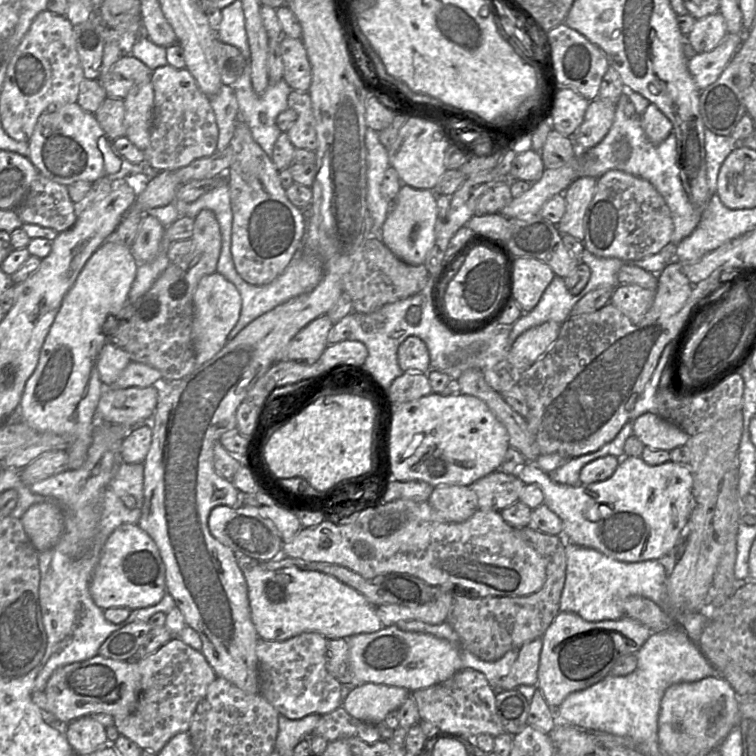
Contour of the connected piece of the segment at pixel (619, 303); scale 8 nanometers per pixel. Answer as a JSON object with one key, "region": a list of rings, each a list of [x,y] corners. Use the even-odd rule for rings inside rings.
{"region":[[[620,284],[614,289],[610,303],[633,323],[639,323],[652,307],[656,290],[634,284]]]}

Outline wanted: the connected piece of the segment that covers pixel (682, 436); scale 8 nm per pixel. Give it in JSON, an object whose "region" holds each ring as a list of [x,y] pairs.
{"region":[[[652,412],[635,419],[633,436],[645,447],[666,451],[686,445],[690,438],[683,430]]]}

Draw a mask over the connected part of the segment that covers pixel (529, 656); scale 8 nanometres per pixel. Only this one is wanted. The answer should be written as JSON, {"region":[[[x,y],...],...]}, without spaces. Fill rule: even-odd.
{"region":[[[542,638],[524,644],[518,650],[518,657],[509,674],[500,680],[500,687],[496,692],[516,689],[523,684],[537,687],[542,646]]]}

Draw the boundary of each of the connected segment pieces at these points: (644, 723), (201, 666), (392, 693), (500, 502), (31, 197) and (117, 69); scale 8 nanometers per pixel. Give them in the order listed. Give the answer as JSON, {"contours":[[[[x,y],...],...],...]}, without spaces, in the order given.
{"contours":[[[[683,629],[652,633],[635,654],[638,664],[632,673],[625,676],[609,674],[592,686],[569,694],[560,706],[554,709],[558,720],[590,732],[606,732],[626,736],[637,743],[653,743],[658,741],[658,717],[661,700],[666,689],[673,684],[695,682],[717,675],[716,668],[704,657],[697,643],[692,641]]],[[[174,636],[152,654],[137,661],[141,675],[140,694],[135,710],[126,717],[114,717],[121,735],[136,743],[142,750],[158,754],[176,734],[188,732],[192,716],[199,702],[205,697],[209,685],[217,678],[204,655]]],[[[364,683],[350,691],[342,706],[353,717],[382,726],[387,714],[398,710],[410,694],[401,687]]],[[[499,469],[468,487],[478,497],[478,509],[500,512],[519,501],[525,484],[516,475]]],[[[40,173],[23,201],[13,210],[23,223],[52,228],[58,233],[70,229],[77,219],[67,186]]],[[[123,54],[98,80],[107,97],[123,100],[133,87],[149,82],[152,72],[136,57]]]]}

